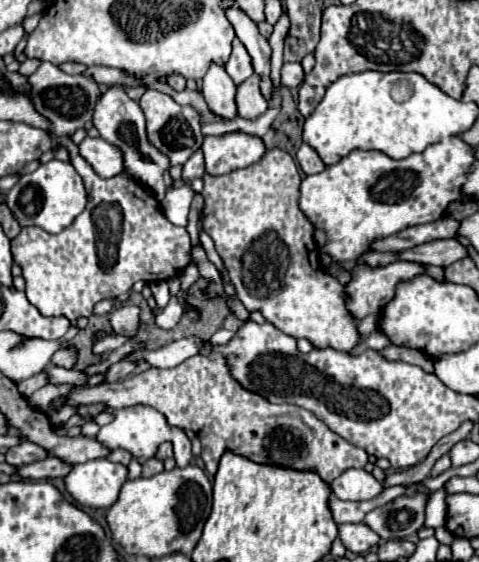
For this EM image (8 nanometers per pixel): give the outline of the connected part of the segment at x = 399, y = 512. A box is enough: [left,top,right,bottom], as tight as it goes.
[363,490,429,540]

